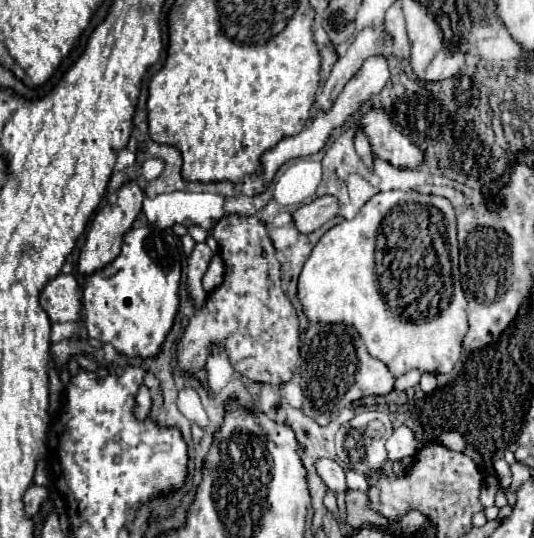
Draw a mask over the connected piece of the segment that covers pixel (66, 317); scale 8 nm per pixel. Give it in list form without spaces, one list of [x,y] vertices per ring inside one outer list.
[[[58,274],[42,290],[40,304],[52,322],[76,322],[82,316],[80,288],[72,274]]]

